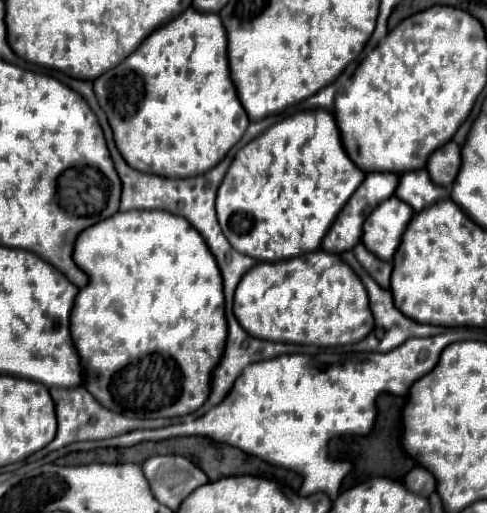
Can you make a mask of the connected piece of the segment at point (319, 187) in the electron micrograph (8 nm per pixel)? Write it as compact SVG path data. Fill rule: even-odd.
M325 109L299 111L237 153L217 191L217 219L231 247L243 255L259 261L299 257L321 247L321 239L363 177L341 145L335 117Z

